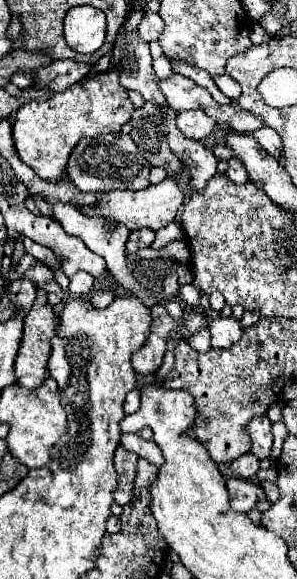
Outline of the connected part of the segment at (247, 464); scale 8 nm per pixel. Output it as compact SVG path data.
M249 452L249 454L243 454L241 458L237 458L237 460L231 462L231 470L233 470L235 476L249 480L249 478L255 476L257 470L259 470L259 458L253 456L251 452Z

